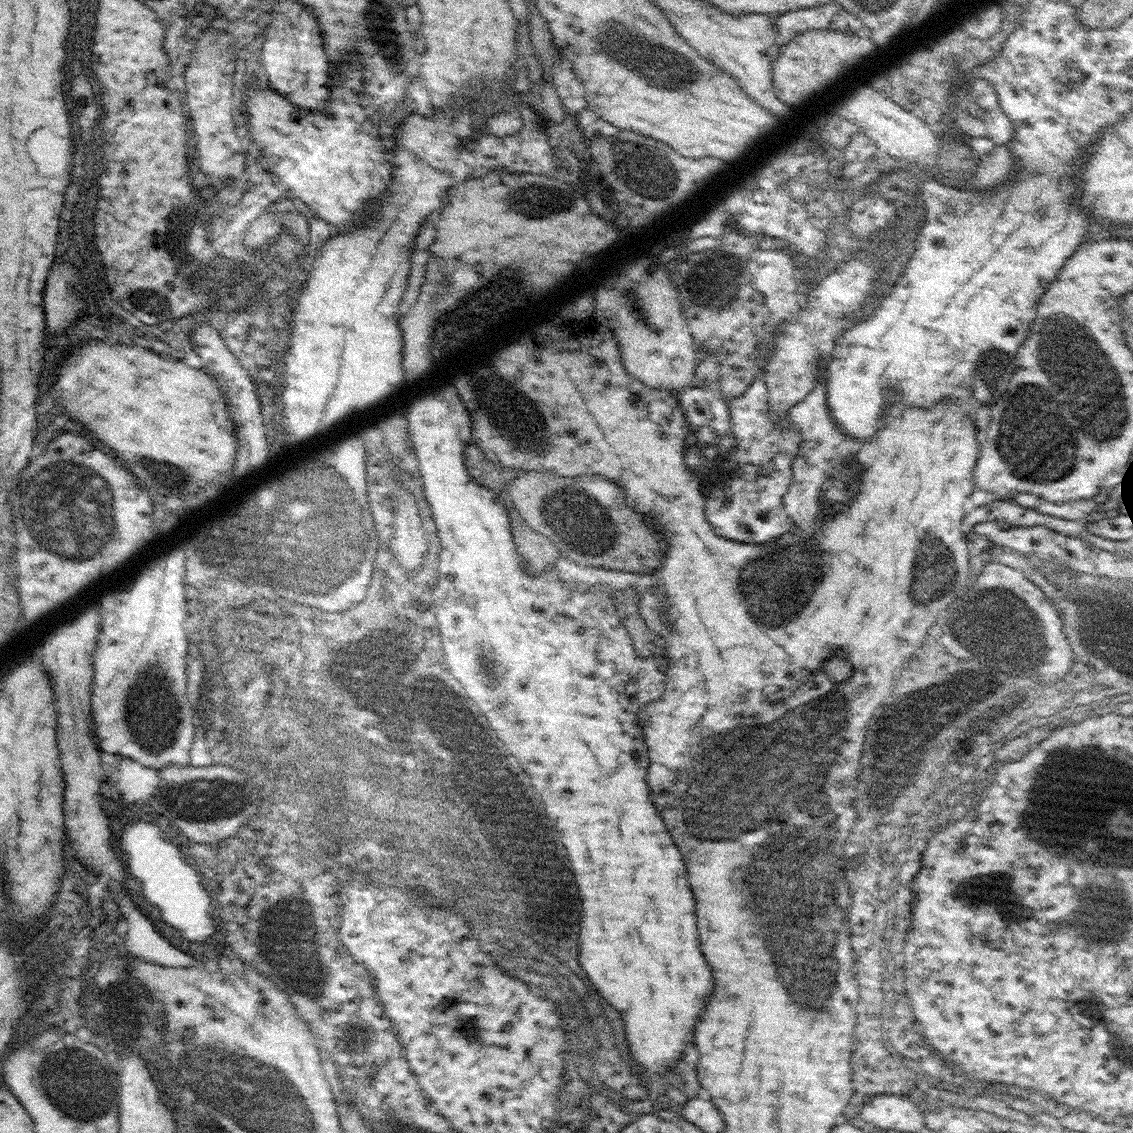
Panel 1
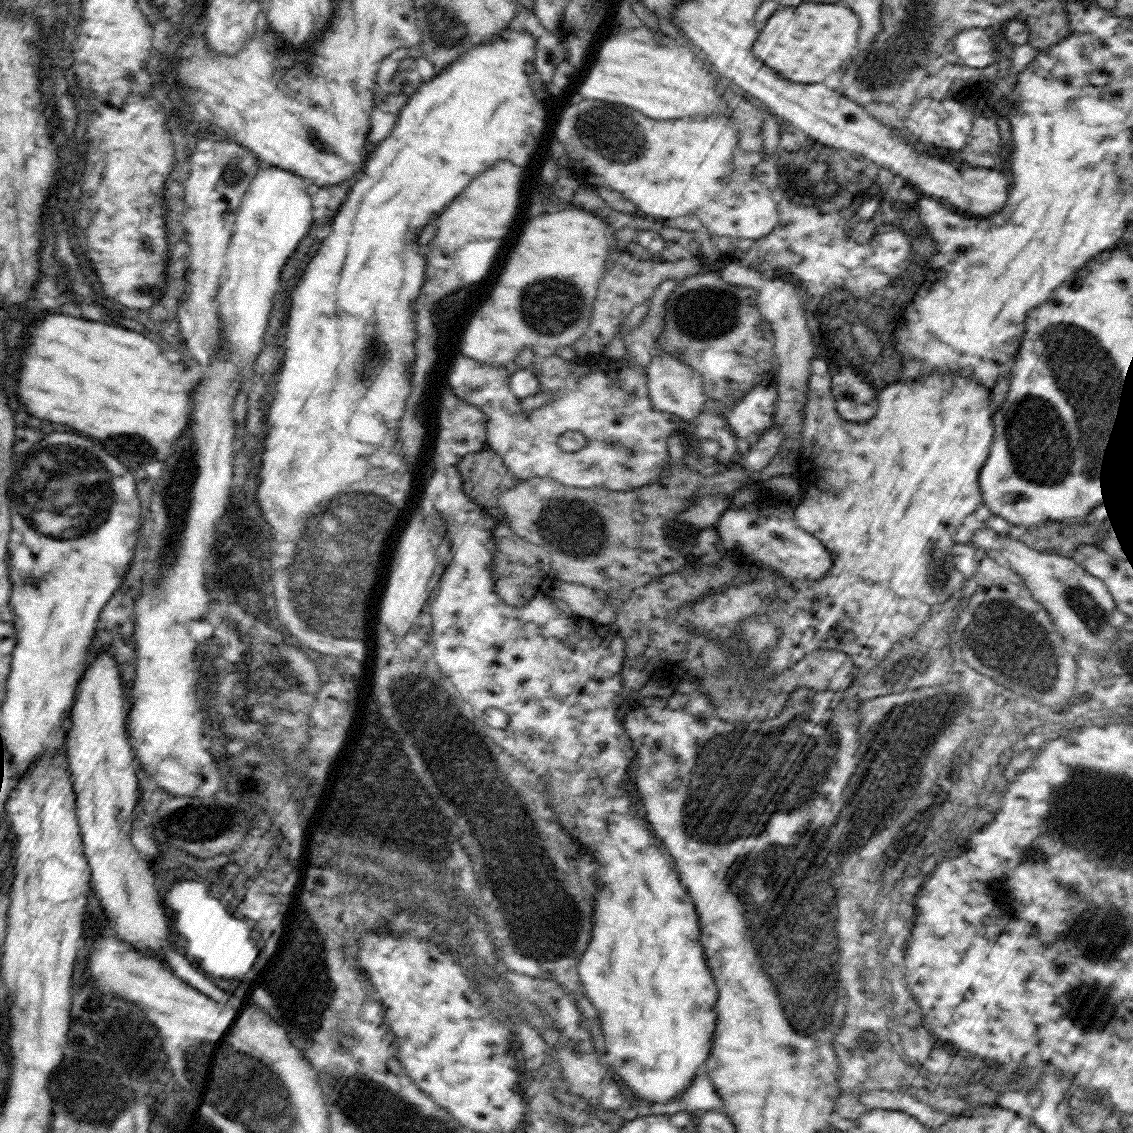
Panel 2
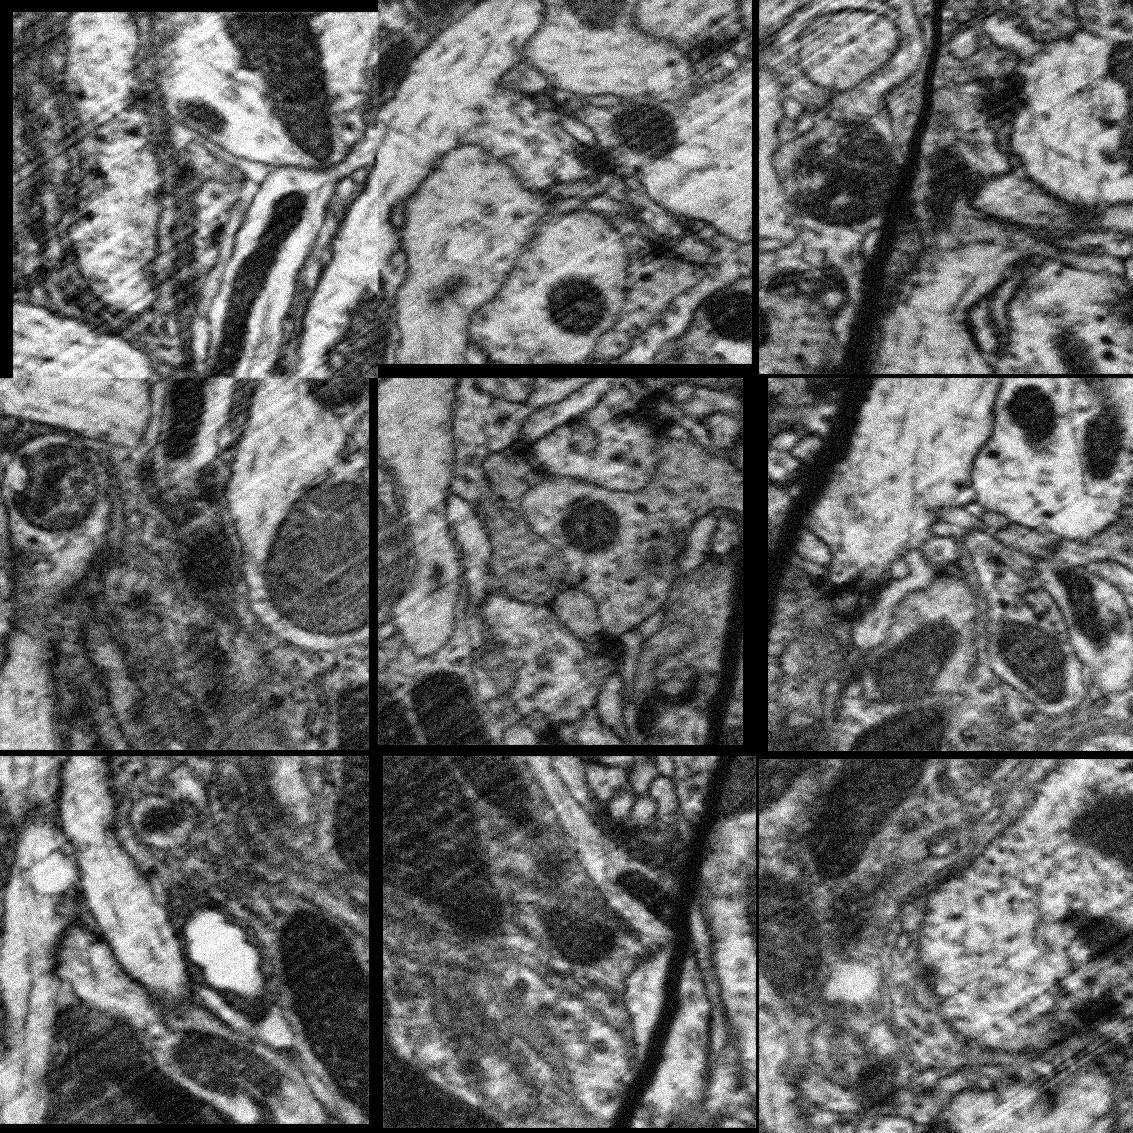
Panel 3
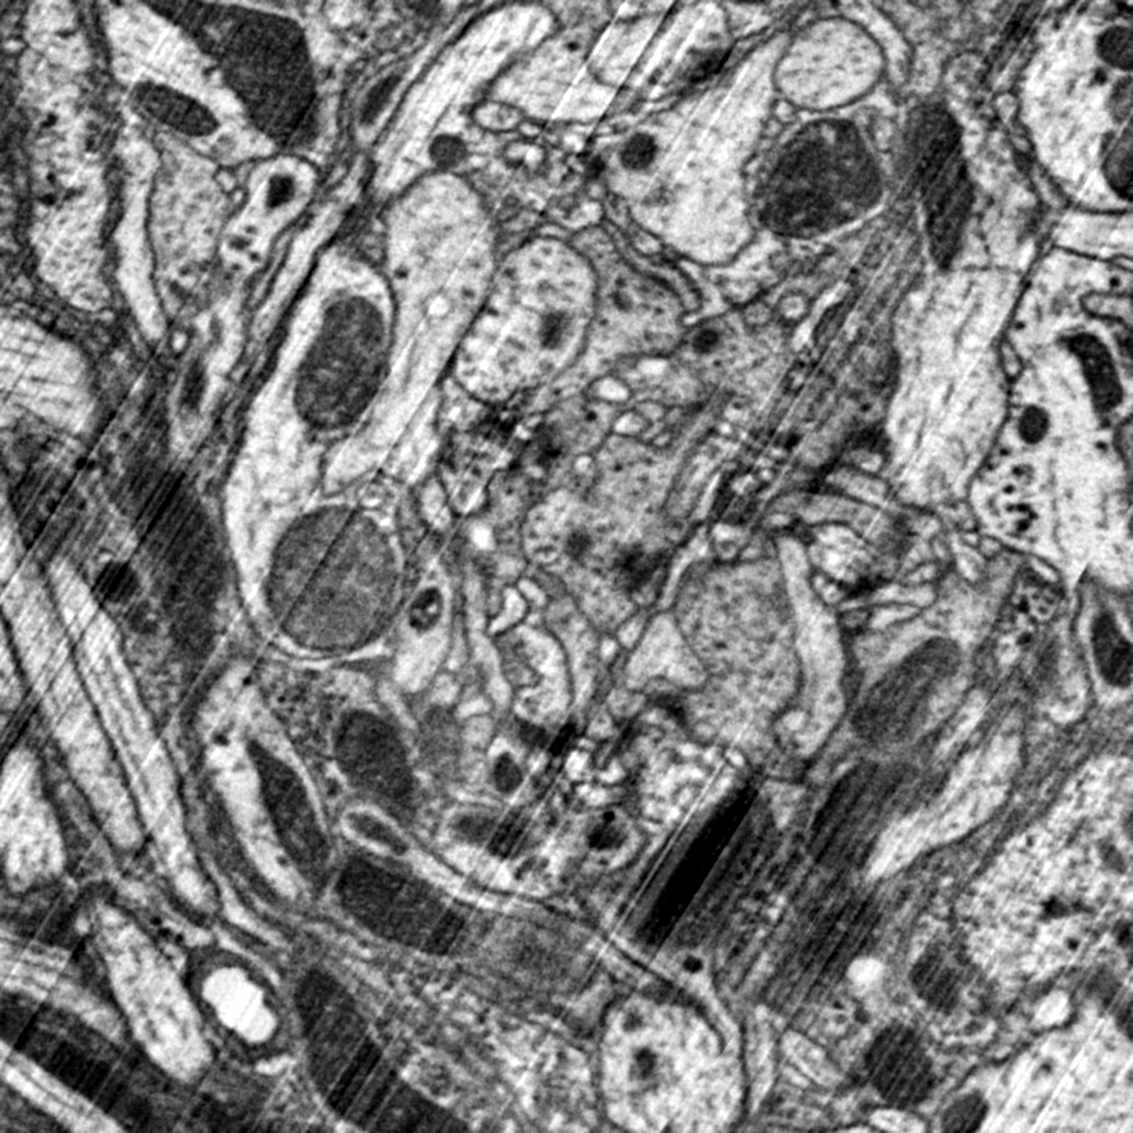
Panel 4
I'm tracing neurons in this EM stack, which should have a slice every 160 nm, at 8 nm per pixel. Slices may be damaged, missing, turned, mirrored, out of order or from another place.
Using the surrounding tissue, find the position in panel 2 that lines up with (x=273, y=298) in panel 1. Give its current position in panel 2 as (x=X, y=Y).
(x=274, y=285)

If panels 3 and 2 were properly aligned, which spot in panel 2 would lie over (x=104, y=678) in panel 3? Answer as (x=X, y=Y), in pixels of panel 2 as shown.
(x=118, y=685)

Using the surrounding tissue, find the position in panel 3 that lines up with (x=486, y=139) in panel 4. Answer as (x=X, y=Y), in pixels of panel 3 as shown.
(x=498, y=114)

